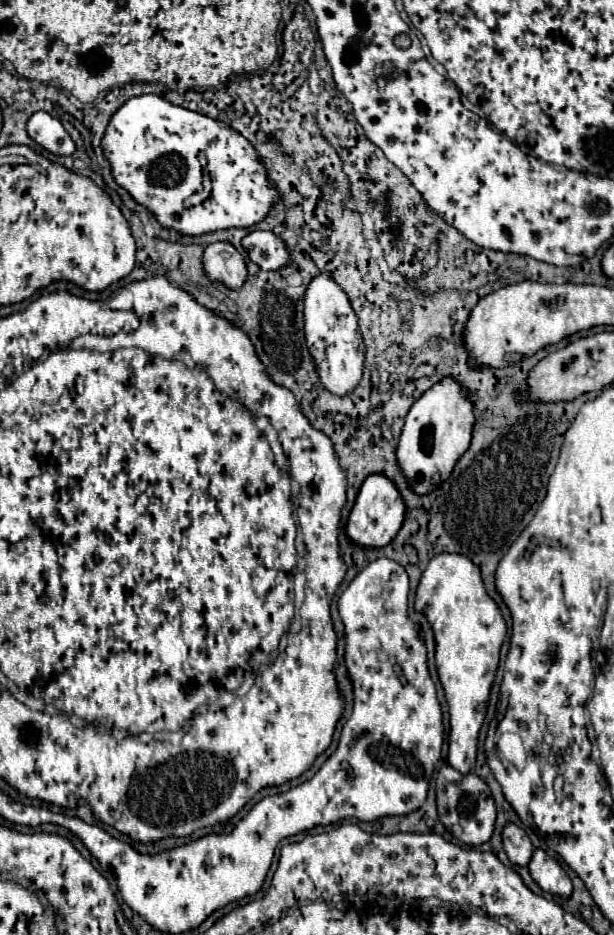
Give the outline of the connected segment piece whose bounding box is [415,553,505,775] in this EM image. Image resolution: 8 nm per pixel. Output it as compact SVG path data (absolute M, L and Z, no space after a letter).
M441 553L429 561L417 585L415 609L423 611L435 637L437 675L445 691L451 723L447 763L465 775L475 765L477 737L499 665L499 651L505 639L505 621L483 587L479 567L467 557L455 553Z

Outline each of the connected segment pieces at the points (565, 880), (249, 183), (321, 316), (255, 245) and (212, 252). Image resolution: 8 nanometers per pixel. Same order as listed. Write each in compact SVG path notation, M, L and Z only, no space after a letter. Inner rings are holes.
M543 849L533 851L533 857L529 861L529 873L545 893L559 895L559 897L569 897L571 895L569 875Z
M159 95L127 99L113 113L101 139L101 149L111 165L115 183L139 205L147 207L161 227L185 237L231 227L251 227L269 213L271 203L277 199L277 191L269 187L265 169L245 137L215 119L177 107ZM199 153L207 159L211 195L193 205L189 197L203 189Z
M329 275L315 277L305 293L305 343L315 361L315 371L329 393L341 397L357 387L365 359L363 339L347 295Z
M255 229L241 239L241 245L247 251L249 259L265 271L275 271L289 263L285 243L271 231Z
M211 243L203 253L203 267L207 279L225 283L229 289L239 289L247 279L247 267L241 253L229 243Z

